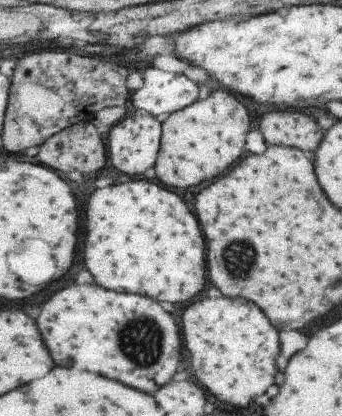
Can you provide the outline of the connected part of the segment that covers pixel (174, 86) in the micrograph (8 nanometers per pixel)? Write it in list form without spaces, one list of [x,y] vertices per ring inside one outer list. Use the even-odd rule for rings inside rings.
[[[149,66],[142,72],[143,86],[131,95],[138,111],[156,116],[163,123],[172,113],[187,109],[200,96],[200,86],[188,75]]]

